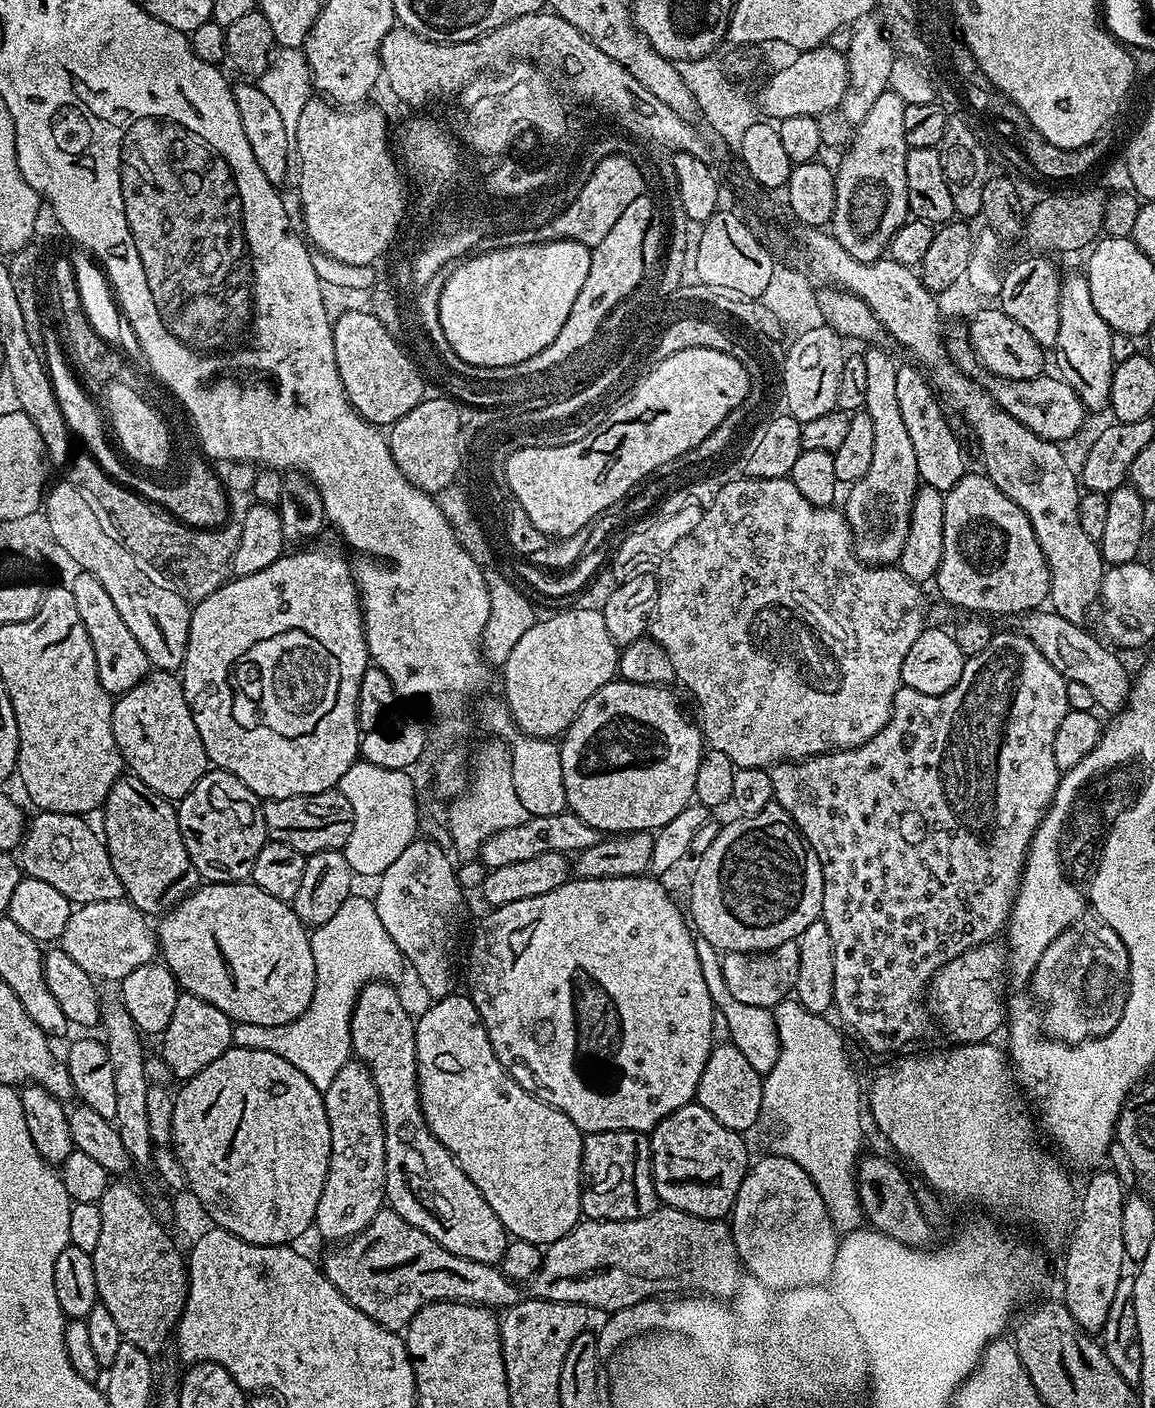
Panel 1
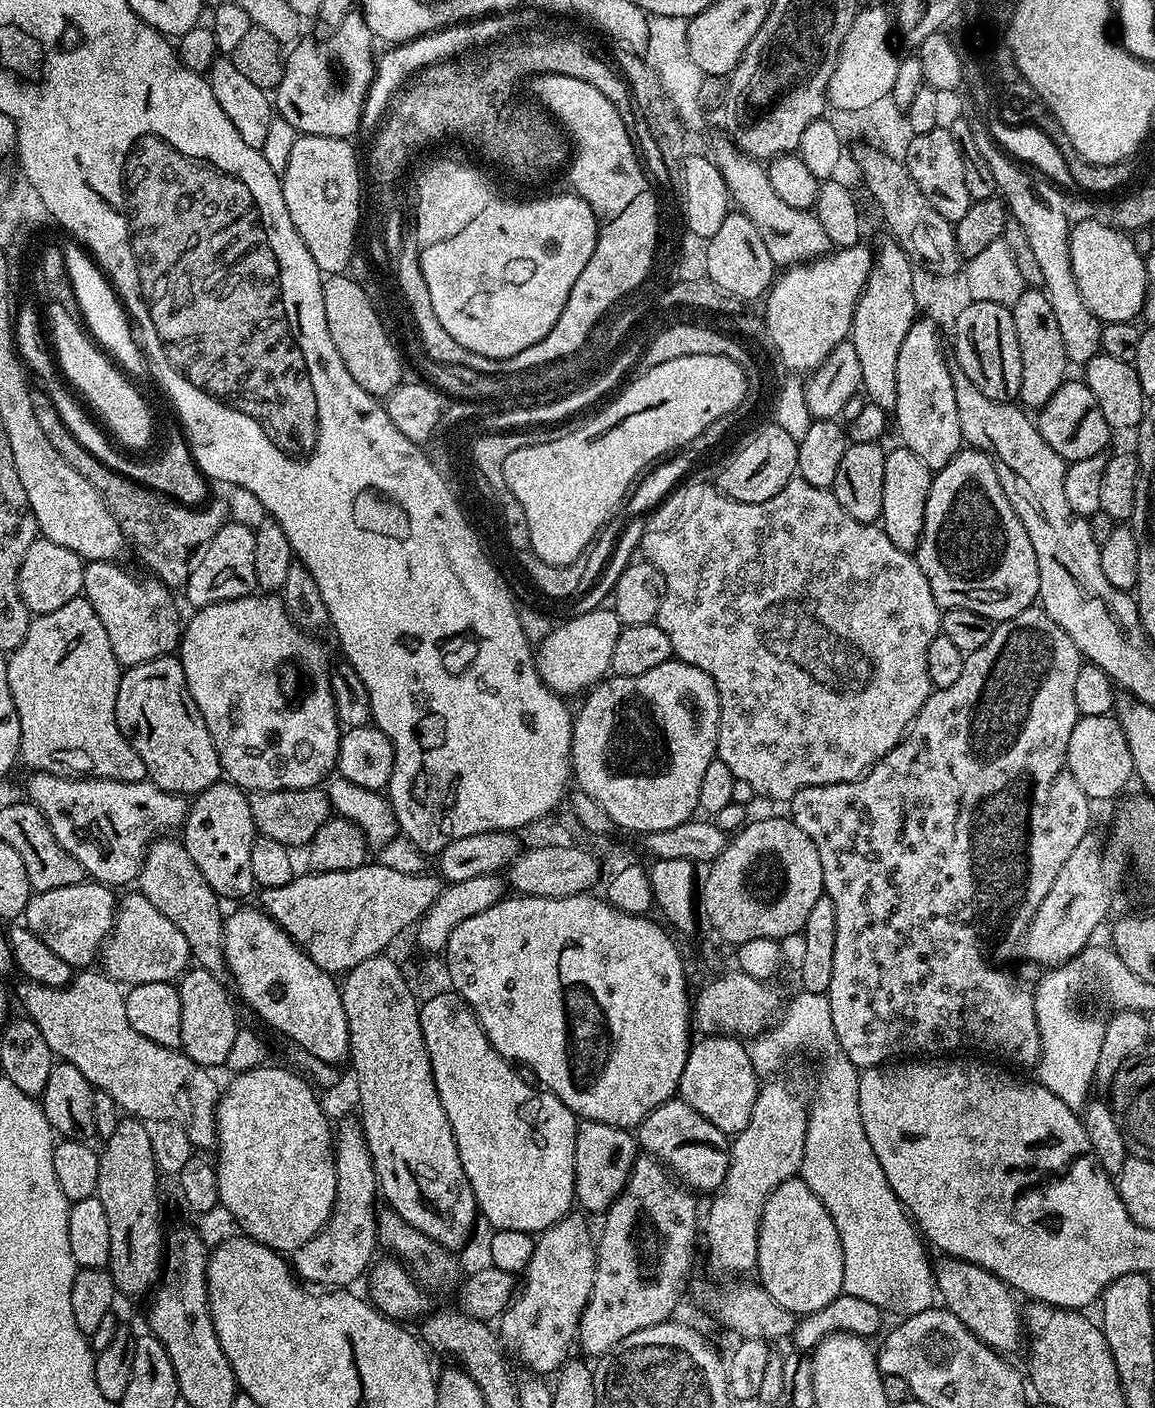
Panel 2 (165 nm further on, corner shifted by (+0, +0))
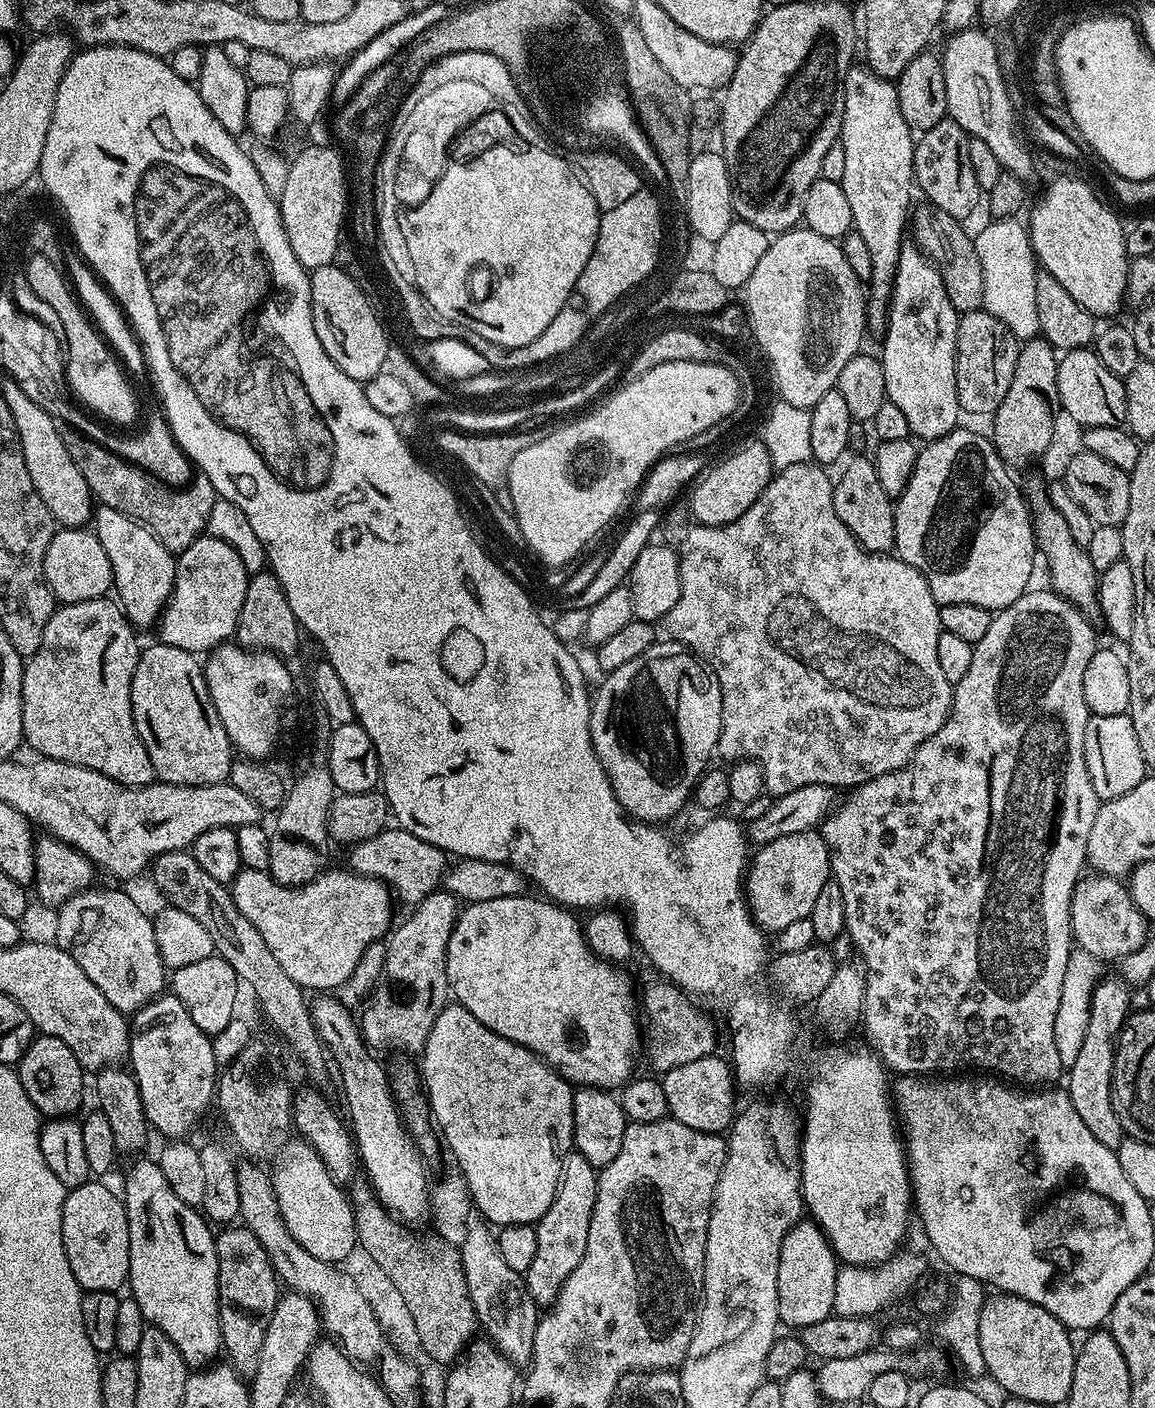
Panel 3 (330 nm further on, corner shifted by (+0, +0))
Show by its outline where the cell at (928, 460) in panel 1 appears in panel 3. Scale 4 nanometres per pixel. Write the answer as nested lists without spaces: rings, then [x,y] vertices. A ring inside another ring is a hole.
[[[904,243],[892,283],[888,327],[882,333],[884,356],[879,357],[879,362],[886,378],[886,399],[902,409],[917,441],[942,438],[961,423],[962,409],[956,393],[956,339],[960,317],[961,313],[950,306],[936,265],[915,243]]]

